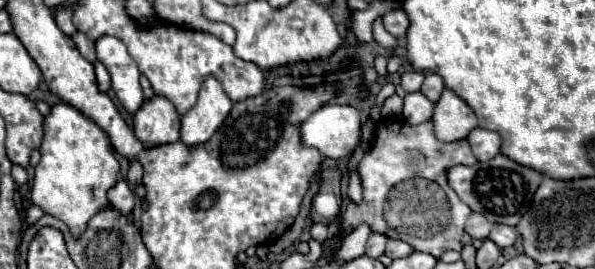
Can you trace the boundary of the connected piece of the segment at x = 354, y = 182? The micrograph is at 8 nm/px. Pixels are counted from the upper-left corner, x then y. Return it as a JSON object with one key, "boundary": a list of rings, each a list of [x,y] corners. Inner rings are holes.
{"boundary":[[[351,171],[351,177],[349,177],[349,197],[353,203],[361,203],[363,199],[363,187],[361,187],[361,175],[357,171]]]}

